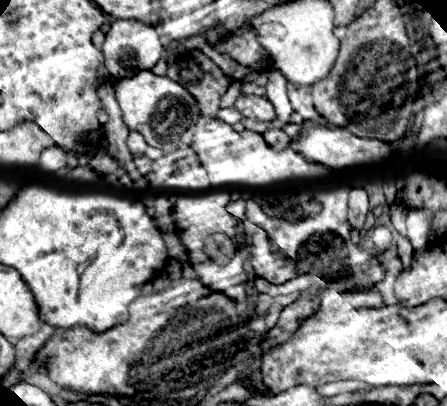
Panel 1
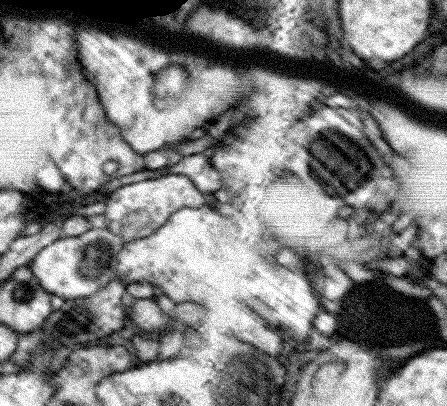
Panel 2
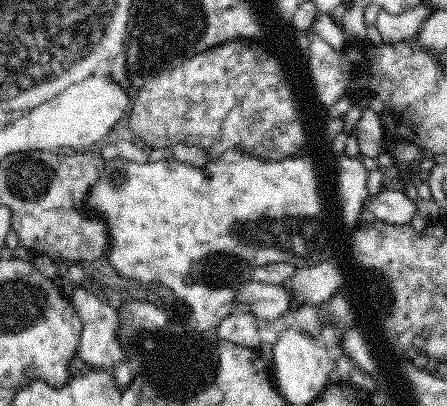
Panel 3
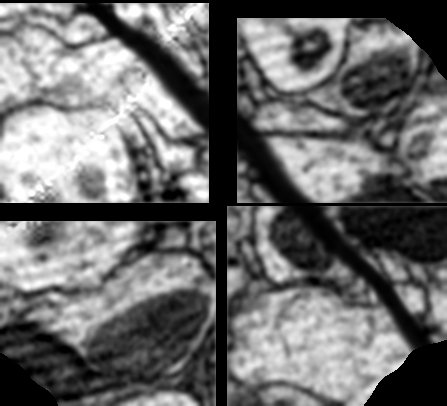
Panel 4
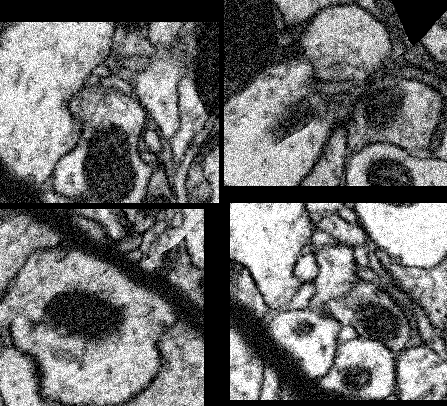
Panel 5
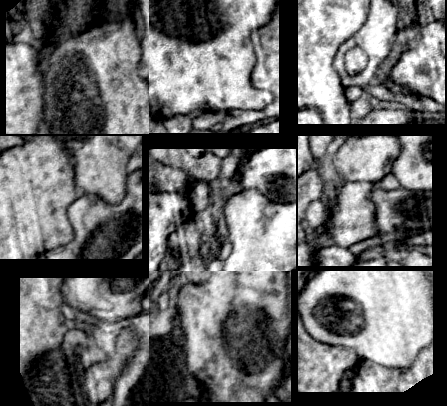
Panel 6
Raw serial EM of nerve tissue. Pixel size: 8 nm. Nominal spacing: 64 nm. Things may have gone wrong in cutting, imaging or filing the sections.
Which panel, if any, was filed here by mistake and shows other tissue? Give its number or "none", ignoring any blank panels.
3

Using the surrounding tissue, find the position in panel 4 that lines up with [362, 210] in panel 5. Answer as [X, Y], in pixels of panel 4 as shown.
[266, 76]

